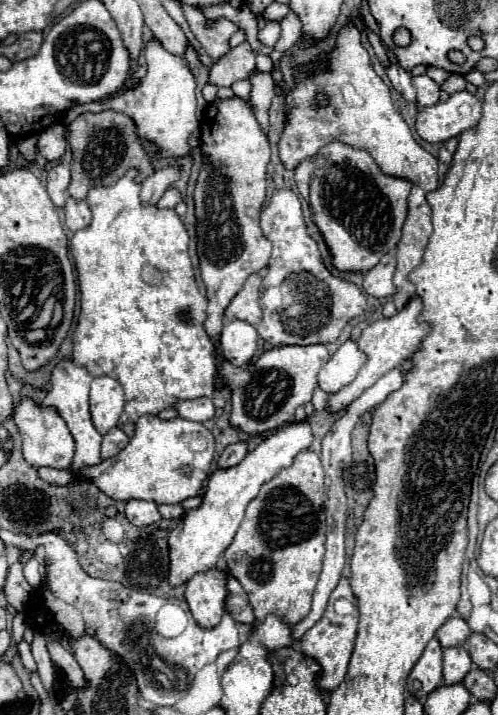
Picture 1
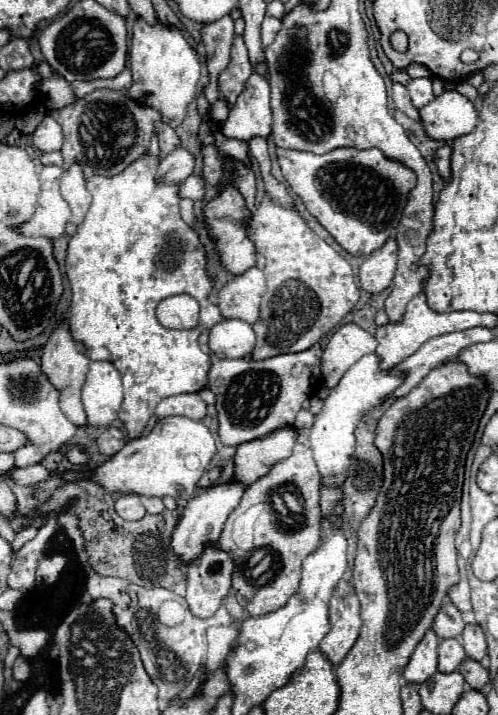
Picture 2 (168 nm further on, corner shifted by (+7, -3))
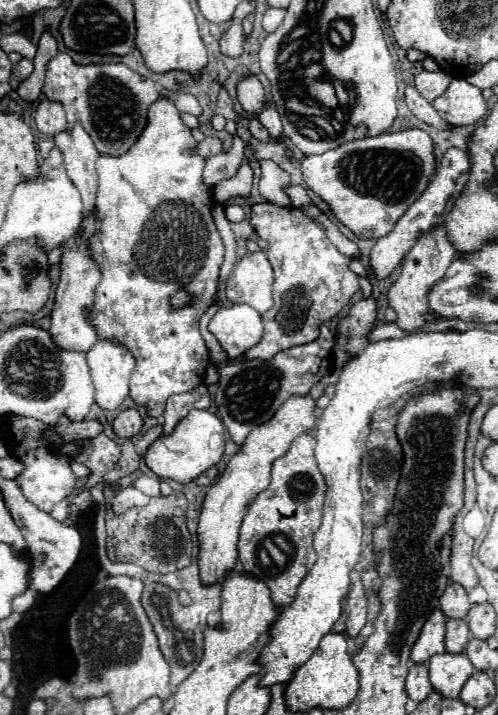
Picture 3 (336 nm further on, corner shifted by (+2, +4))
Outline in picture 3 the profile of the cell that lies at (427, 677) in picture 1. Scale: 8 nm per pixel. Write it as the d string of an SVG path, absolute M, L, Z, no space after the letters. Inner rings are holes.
M434 610L432 616L420 630L416 644L412 646L412 660L416 664L426 664L434 654L444 652L444 630L446 630L446 616L440 610Z

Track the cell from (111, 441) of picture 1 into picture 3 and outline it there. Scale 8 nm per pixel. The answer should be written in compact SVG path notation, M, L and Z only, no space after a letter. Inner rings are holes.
M136 408L122 410L114 420L114 432L120 438L132 438L142 430L142 416Z

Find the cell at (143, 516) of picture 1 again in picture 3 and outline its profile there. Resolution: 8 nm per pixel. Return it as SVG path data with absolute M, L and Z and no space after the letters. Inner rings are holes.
M130 486L130 488L124 488L124 490L120 490L118 494L116 494L116 498L114 498L114 502L112 502L112 510L114 510L114 514L122 514L122 512L126 512L128 508L134 508L134 506L146 506L148 504L148 496L146 494L142 494L140 490L136 490L134 486Z

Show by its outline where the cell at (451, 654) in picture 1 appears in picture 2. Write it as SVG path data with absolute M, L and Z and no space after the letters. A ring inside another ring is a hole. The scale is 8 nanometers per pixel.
M441 639L439 641L439 673L457 671L457 667L465 659L465 651L457 639Z

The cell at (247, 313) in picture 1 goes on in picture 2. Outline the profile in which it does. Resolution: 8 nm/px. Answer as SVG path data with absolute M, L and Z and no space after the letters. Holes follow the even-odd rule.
M251 267L239 277L233 277L219 291L219 309L225 319L243 319L249 325L259 319L259 301L265 291L265 275Z

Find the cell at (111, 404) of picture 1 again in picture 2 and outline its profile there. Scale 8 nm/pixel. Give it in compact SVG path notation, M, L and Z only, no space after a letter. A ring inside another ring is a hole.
M93 361L89 365L81 401L91 427L103 429L117 419L123 403L123 387L119 371L109 361Z

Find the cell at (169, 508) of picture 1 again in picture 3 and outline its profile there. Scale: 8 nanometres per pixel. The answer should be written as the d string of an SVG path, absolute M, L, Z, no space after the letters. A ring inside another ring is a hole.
M140 476L136 482L134 482L136 488L140 488L146 496L158 496L160 490L158 490L158 480L156 478L148 478L148 476Z

